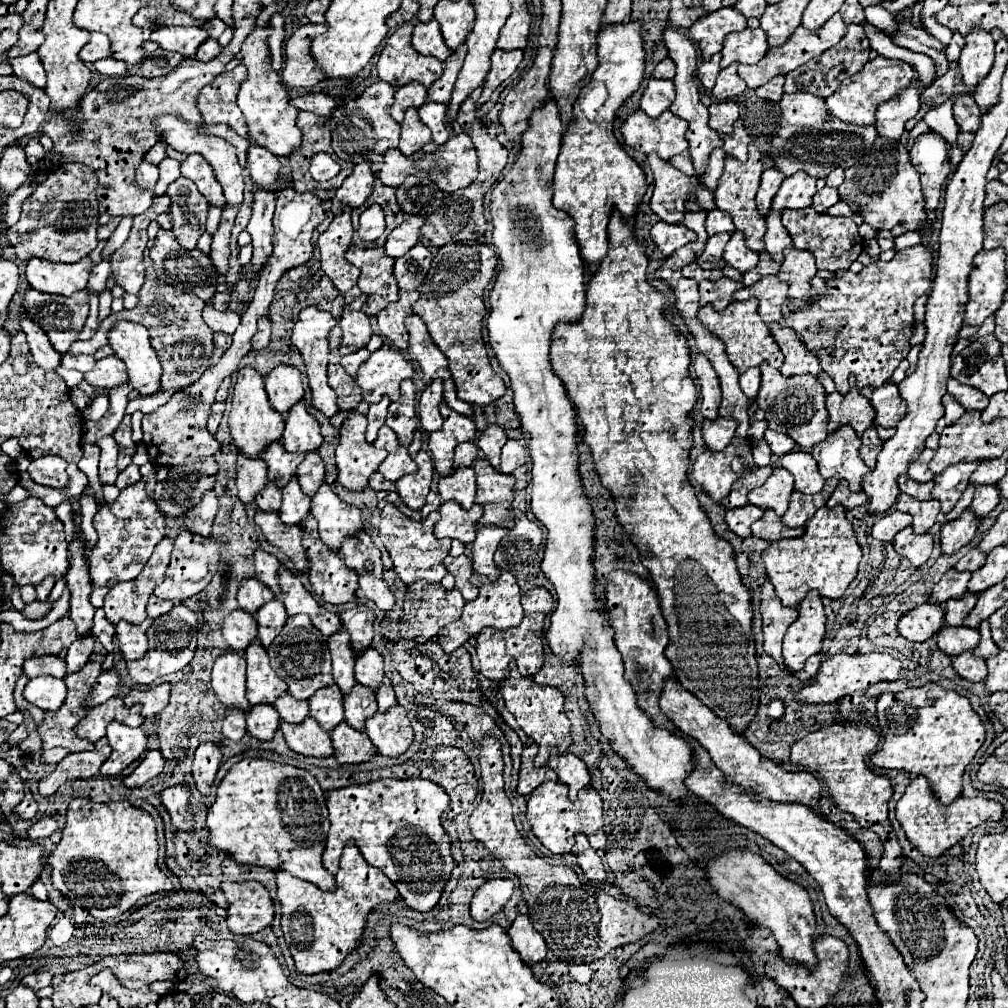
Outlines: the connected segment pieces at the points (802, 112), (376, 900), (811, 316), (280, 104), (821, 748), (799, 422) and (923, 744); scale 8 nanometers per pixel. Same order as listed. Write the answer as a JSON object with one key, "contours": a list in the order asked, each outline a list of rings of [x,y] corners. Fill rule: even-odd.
{"contours":[[[[796,91],[790,95],[784,93],[778,105],[780,105],[780,125],[776,135],[772,137],[770,157],[786,177],[794,175],[796,171],[804,171],[818,179],[826,177],[836,167],[848,169],[872,147],[874,139],[878,137],[874,125],[858,127],[828,115],[824,99],[810,95],[806,91]]],[[[348,843],[342,853],[336,875],[336,891],[322,891],[308,881],[288,875],[286,871],[276,871],[276,879],[284,939],[294,957],[296,971],[304,975],[338,969],[340,963],[362,943],[370,911],[382,903],[398,901],[392,881],[382,871],[368,865],[354,843]]],[[[914,245],[910,249],[898,251],[898,255],[890,263],[872,261],[860,273],[838,271],[832,279],[826,281],[826,291],[818,295],[818,299],[814,299],[800,311],[794,311],[790,317],[782,317],[778,325],[790,327],[796,335],[800,335],[800,341],[804,341],[804,345],[812,353],[816,353],[822,369],[834,379],[840,393],[848,391],[850,373],[856,373],[860,389],[884,385],[898,367],[898,363],[910,351],[910,337],[914,331],[914,301],[924,295],[932,285],[932,261],[934,259],[930,247]]],[[[262,27],[262,29],[254,29],[240,53],[242,53],[242,63],[246,65],[248,69],[248,79],[240,85],[240,91],[238,91],[238,107],[246,119],[246,125],[248,125],[248,137],[272,151],[274,155],[278,157],[288,157],[290,153],[298,151],[300,149],[300,143],[302,143],[302,133],[300,129],[296,127],[296,117],[298,117],[298,109],[290,105],[290,95],[282,83],[282,77],[272,71],[270,67],[270,53],[268,53],[268,45],[266,45],[266,37],[270,33],[270,27]]],[[[840,721],[828,727],[822,727],[806,737],[802,737],[798,743],[790,747],[790,763],[804,765],[812,771],[816,771],[828,785],[836,805],[842,811],[848,811],[856,817],[856,821],[880,835],[884,843],[884,855],[880,859],[880,871],[882,873],[898,873],[902,865],[902,853],[898,839],[892,831],[892,825],[888,821],[888,801],[892,797],[892,785],[886,777],[880,777],[876,773],[870,773],[866,765],[866,757],[874,753],[878,745],[878,733],[866,723],[866,721]]],[[[762,363],[762,383],[760,391],[754,399],[756,407],[766,413],[766,423],[772,431],[784,433],[792,437],[802,449],[810,449],[816,443],[824,441],[828,435],[828,411],[826,411],[826,391],[820,385],[820,381],[812,375],[796,375],[796,377],[784,377],[778,369]]],[[[928,683],[920,689],[906,689],[896,695],[884,693],[880,695],[876,707],[878,723],[884,733],[884,745],[870,757],[870,761],[882,769],[900,769],[924,775],[934,791],[934,797],[944,805],[958,799],[962,793],[964,769],[982,747],[986,735],[984,723],[972,711],[970,701],[960,697],[956,691]],[[910,719],[912,727],[906,725]]]]}

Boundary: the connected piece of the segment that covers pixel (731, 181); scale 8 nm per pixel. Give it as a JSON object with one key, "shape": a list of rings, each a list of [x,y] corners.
{"shape":[[[750,145],[748,149],[748,161],[741,163],[732,156],[726,155],[724,173],[720,177],[720,183],[718,183],[718,189],[716,189],[716,195],[714,195],[714,203],[718,209],[726,211],[734,225],[736,225],[736,231],[744,233],[746,237],[746,245],[752,249],[752,251],[764,251],[764,233],[766,233],[766,219],[758,215],[758,209],[756,209],[756,191],[758,191],[758,185],[760,185],[760,175],[762,175],[762,163],[760,163],[760,153],[756,153],[758,149],[754,145]]]}

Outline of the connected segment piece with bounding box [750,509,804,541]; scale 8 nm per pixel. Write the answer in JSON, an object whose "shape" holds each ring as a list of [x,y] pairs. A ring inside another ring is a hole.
{"shape":[[[766,509],[762,519],[756,521],[750,529],[752,529],[754,537],[766,539],[766,541],[778,541],[782,537],[800,537],[800,535],[804,535],[804,527],[796,527],[796,529],[784,527],[780,517],[776,513],[772,513],[772,509]]]}

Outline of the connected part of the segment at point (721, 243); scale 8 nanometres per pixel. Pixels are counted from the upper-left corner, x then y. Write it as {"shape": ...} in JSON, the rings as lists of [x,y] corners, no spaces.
{"shape":[[[732,233],[712,235],[712,237],[708,239],[708,245],[706,245],[704,253],[700,255],[698,263],[702,263],[702,261],[720,261],[720,259],[722,259],[722,253],[724,253],[724,247],[726,247],[726,243],[730,241],[730,237],[732,237]]]}

